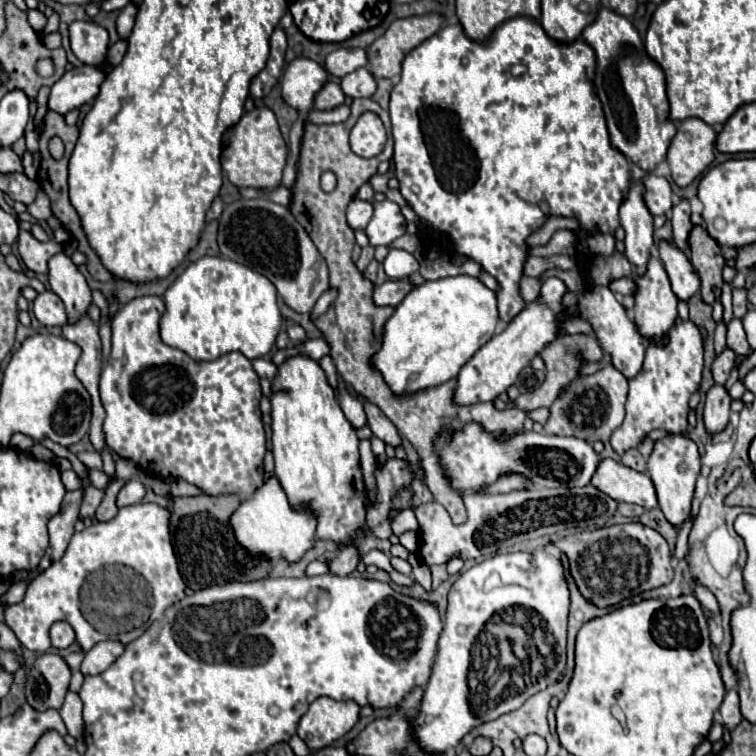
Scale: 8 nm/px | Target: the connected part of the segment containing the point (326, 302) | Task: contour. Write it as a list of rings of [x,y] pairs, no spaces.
[[[328,289],[318,301],[316,301],[316,305],[314,305],[314,309],[312,309],[312,313],[310,313],[310,319],[312,321],[316,321],[328,307],[330,307],[330,303],[332,303],[332,299],[336,297],[336,291],[332,291],[332,289]]]

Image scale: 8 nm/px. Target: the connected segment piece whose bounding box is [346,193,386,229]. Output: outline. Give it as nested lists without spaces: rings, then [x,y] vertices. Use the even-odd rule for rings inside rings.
[[[374,193],[374,201],[362,201],[358,197],[352,199],[352,203],[346,209],[346,217],[348,217],[348,225],[352,229],[366,229],[372,213],[374,213],[374,203],[384,201],[386,195],[384,193]]]

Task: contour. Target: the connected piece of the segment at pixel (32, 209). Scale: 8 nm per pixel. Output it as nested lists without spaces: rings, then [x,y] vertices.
[[[40,193],[40,195],[36,197],[36,201],[28,205],[28,213],[30,213],[34,219],[46,221],[48,217],[52,217],[52,211],[50,211],[50,199],[48,199],[44,193]]]

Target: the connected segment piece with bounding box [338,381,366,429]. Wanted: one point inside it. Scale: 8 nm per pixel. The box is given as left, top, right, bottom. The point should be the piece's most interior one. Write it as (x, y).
(352, 408)

